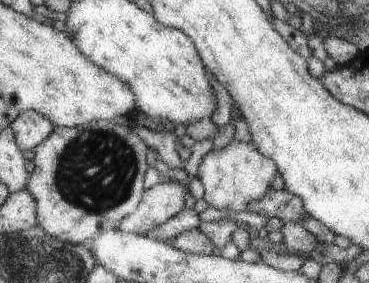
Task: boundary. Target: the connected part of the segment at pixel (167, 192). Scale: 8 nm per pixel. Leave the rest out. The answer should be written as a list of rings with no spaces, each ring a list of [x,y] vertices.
[[[165,179],[144,190],[139,205],[121,220],[118,229],[146,234],[151,228],[163,225],[185,207],[188,188],[177,180]]]

